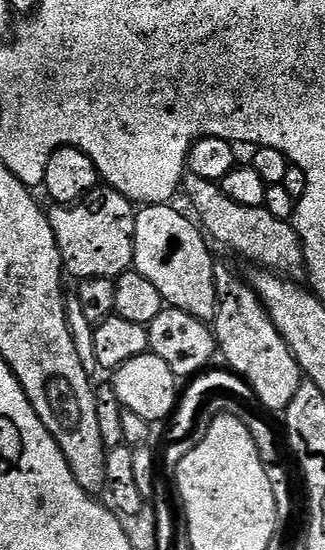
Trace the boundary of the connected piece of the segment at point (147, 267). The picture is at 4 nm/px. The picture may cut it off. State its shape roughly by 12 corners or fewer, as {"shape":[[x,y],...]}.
{"shape":[[170,203],[136,211],[134,271],[214,321],[216,257]]}

